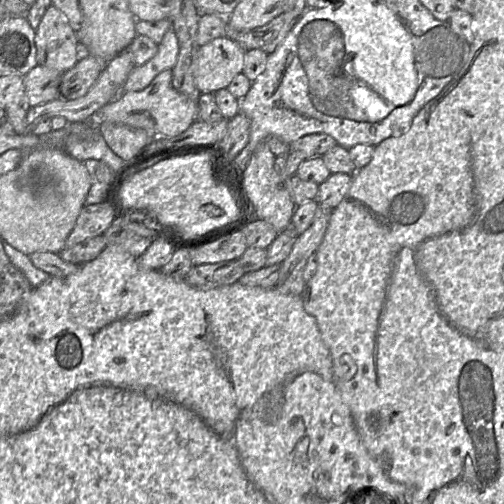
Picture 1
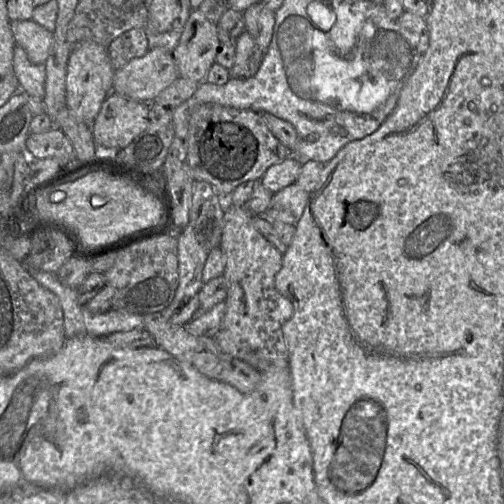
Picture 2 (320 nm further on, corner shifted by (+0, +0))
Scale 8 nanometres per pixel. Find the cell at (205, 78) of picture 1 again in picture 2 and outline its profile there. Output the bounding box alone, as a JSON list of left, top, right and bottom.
[112,48,179,103]

